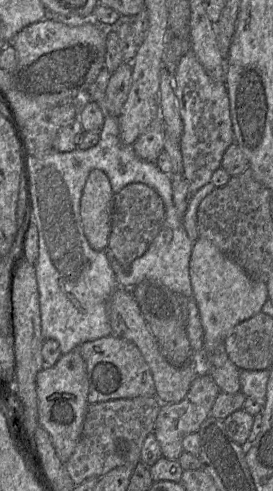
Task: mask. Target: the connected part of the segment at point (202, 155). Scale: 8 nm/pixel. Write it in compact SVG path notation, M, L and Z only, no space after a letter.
M190 50L179 61L172 75L175 96L183 122L183 132L179 140L182 153L184 177L193 195L211 181L213 173L221 167L226 149L234 141L230 115L230 103L225 82L213 80Z

